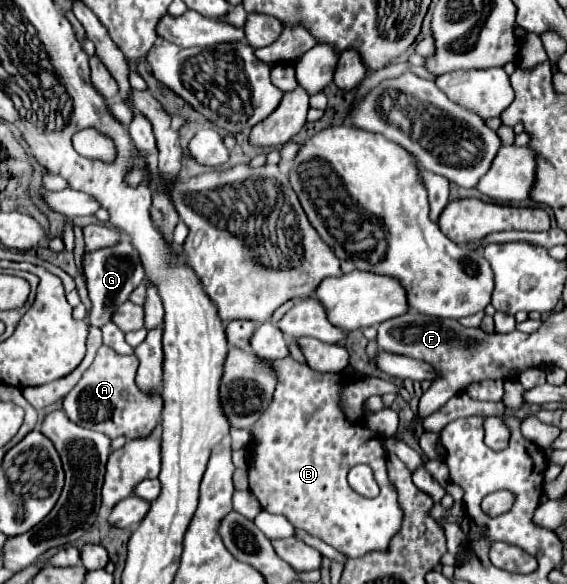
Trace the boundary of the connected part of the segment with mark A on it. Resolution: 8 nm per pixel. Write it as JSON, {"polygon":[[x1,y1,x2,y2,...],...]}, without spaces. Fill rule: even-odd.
{"polygon":[[103,345,97,351,97,357,91,363,91,367,83,373,79,383,63,399,63,409,67,417,81,427,107,435,109,439,115,439,119,435,127,439,151,435,161,421,163,401,157,395,149,397,137,391,135,383,137,367,139,359,135,355,119,355,111,347]]}

